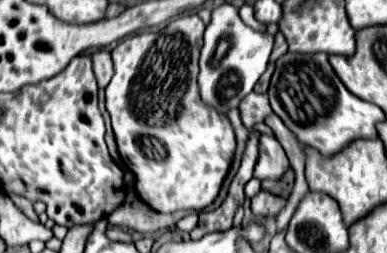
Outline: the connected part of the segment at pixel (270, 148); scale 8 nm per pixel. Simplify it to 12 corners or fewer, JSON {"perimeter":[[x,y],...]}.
{"perimeter":[[262,133],[254,167],[258,179],[278,179],[288,169],[280,143]]}

